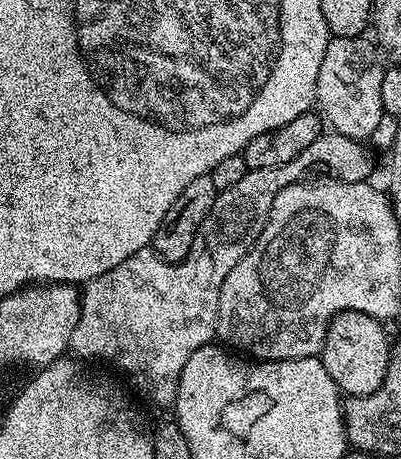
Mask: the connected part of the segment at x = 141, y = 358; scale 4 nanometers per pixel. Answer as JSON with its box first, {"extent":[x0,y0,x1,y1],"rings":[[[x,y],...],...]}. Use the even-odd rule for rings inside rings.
{"extent":[70,131,371,406],"rings":[[[324,131],[306,151],[297,155],[297,159],[281,163],[281,167],[248,169],[245,179],[233,183],[233,187],[216,192],[213,207],[209,215],[205,215],[193,239],[193,247],[183,261],[166,261],[154,248],[148,247],[129,255],[125,263],[105,271],[105,275],[87,282],[81,293],[79,318],[77,327],[73,327],[70,352],[84,362],[112,361],[121,372],[131,376],[141,396],[148,397],[155,405],[174,406],[185,363],[189,363],[193,351],[216,340],[215,324],[221,283],[225,283],[225,275],[229,275],[229,271],[233,271],[233,267],[245,259],[261,235],[273,207],[273,199],[285,191],[285,187],[300,184],[310,169],[328,169],[336,181],[367,181],[371,173],[371,157],[367,154],[367,147],[362,141],[354,141],[334,131]]]}

